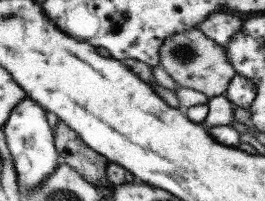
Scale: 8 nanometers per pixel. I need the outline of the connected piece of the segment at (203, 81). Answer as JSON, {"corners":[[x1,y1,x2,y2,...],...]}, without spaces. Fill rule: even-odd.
{"corners":[[190,29,171,34,163,40,159,50,160,66,170,74,179,86,202,92,209,99,225,95,230,81,236,76,234,65,230,62,225,48,210,40,200,29]]}

